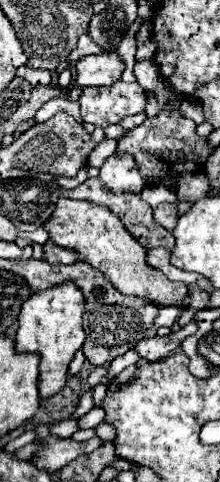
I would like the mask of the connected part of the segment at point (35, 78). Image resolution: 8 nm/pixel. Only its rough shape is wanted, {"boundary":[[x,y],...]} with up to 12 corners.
{"boundary":[[16,69],[18,77],[28,79],[32,87],[50,85],[48,71],[30,69]]}

